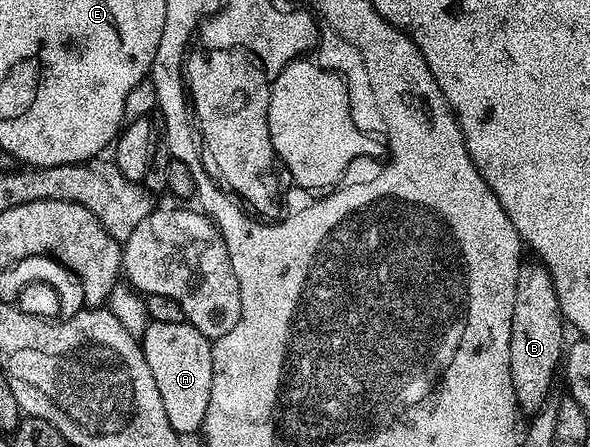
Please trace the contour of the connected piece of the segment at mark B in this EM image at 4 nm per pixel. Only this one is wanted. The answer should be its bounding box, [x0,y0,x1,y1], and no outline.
[510,261,564,412]

